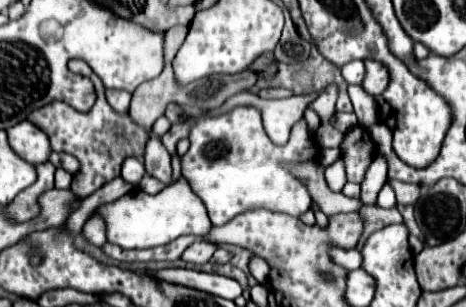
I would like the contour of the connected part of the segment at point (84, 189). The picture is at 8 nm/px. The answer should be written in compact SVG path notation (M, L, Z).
M72 59L68 63L68 67L70 67L70 71L86 75L92 79L92 83L96 87L94 107L90 111L82 113L82 111L76 111L74 107L70 107L66 103L56 101L56 103L48 103L36 111L30 111L26 115L26 119L48 135L52 151L70 153L80 161L80 169L78 169L78 173L74 173L74 181L70 185L70 189L80 197L88 197L90 193L94 193L102 185L120 177L120 167L122 167L122 161L126 157L142 157L144 155L144 145L148 141L148 129L134 123L128 113L126 115L116 113L106 103L102 81L98 79L98 75L90 69L90 65L86 61Z

